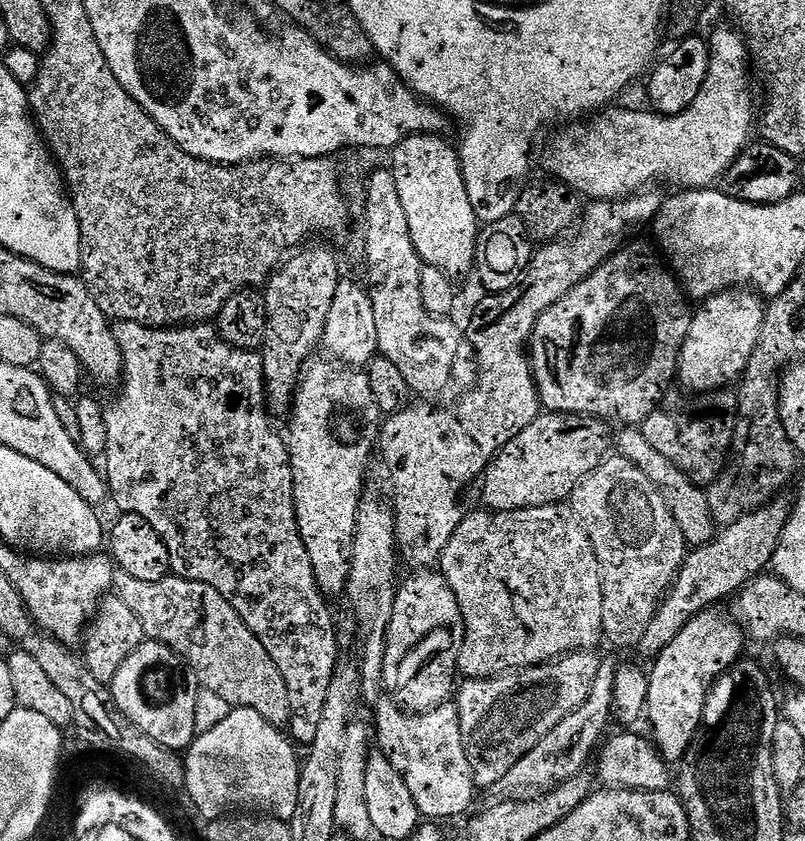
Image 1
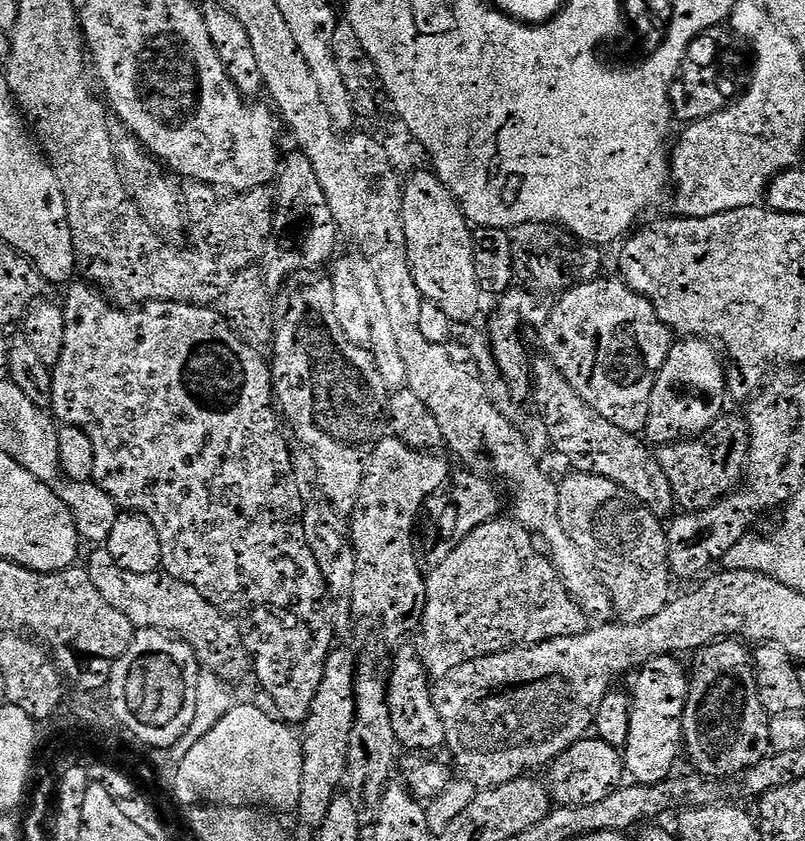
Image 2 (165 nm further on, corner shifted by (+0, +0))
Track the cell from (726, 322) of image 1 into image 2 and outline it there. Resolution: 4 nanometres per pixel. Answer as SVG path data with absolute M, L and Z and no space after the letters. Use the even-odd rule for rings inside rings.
M687 337L675 341L656 376L654 390L648 401L648 418L644 423L645 439L654 446L677 443L682 439L698 436L705 432L725 411L726 372L719 359L722 354L715 343L703 337Z

